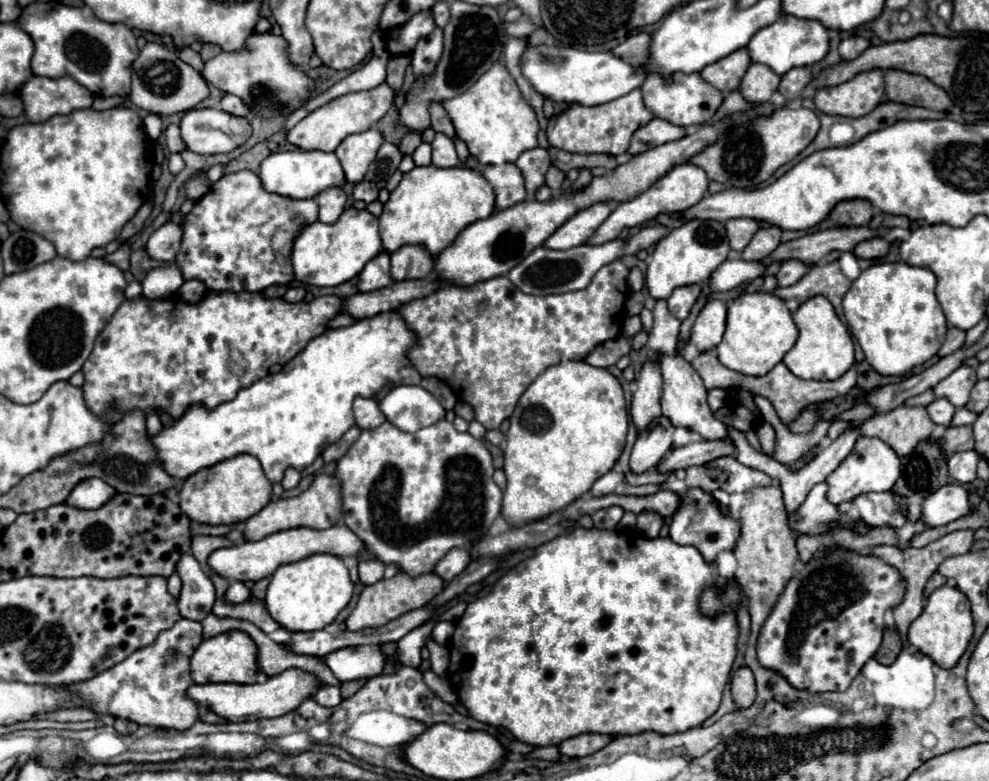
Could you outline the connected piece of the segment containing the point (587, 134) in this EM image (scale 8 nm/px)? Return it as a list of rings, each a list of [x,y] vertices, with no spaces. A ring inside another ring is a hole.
[[[637,88],[613,102],[593,106],[593,108],[571,104],[565,112],[553,118],[549,132],[547,132],[547,140],[549,140],[549,146],[555,146],[565,152],[619,156],[627,152],[635,130],[639,130],[643,124],[649,124],[651,120],[653,120],[653,112],[643,104],[641,90]]]

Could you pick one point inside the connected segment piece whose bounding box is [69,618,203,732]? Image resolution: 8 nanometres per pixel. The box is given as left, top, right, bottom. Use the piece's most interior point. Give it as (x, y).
(149, 687)

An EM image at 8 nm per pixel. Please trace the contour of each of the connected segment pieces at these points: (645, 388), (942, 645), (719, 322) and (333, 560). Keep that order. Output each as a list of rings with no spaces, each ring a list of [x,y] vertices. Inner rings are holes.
[[[651,354],[649,360],[643,364],[631,402],[631,420],[637,432],[643,432],[643,428],[647,428],[651,420],[657,420],[661,416],[661,372],[659,366],[653,362],[655,356],[657,354]]]
[[[941,586],[927,598],[927,606],[923,608],[921,616],[909,626],[907,634],[909,644],[913,644],[921,654],[929,656],[937,666],[945,670],[953,668],[959,662],[971,638],[973,638],[973,620],[969,600],[957,588],[951,586]]]
[[[709,300],[699,312],[689,336],[689,342],[699,352],[705,352],[721,342],[721,336],[725,332],[725,312],[727,304],[721,300]]]
[[[313,554],[305,560],[277,568],[277,572],[271,576],[271,582],[267,588],[265,606],[271,614],[271,618],[275,622],[279,622],[283,628],[287,628],[289,632],[313,632],[313,630],[321,630],[327,624],[331,624],[337,618],[337,614],[349,604],[351,596],[353,596],[353,582],[349,580],[349,570],[347,570],[343,558],[337,558],[331,554]]]

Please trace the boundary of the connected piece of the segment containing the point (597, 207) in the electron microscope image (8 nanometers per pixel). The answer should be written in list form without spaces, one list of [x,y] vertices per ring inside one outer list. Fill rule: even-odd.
[[[597,202],[589,208],[579,210],[573,214],[565,224],[561,224],[547,240],[545,246],[551,250],[567,250],[585,244],[595,230],[605,222],[605,218],[611,214],[609,204]]]

